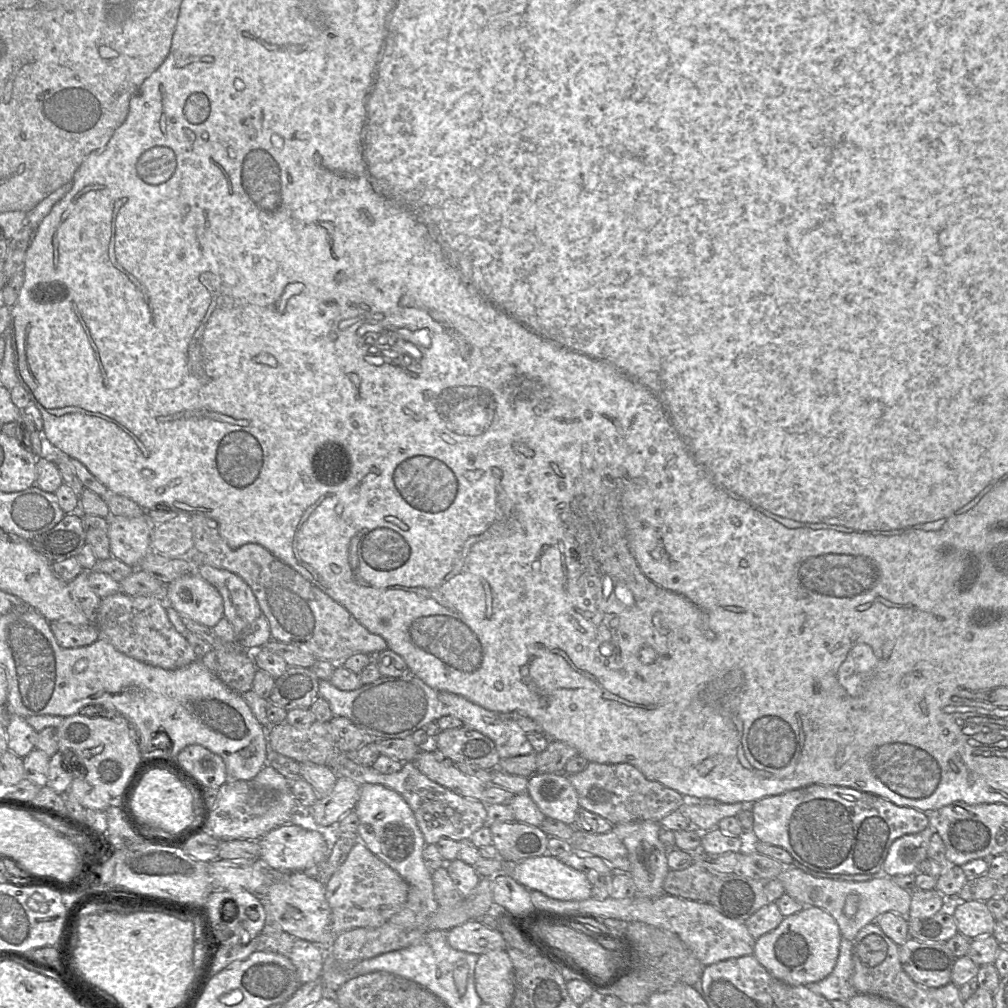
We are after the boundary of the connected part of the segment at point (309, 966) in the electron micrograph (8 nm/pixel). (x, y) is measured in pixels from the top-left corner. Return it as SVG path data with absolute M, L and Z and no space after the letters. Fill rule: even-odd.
M301 939L294 940L288 958L296 968L300 985L314 981L321 976L325 953L317 944Z

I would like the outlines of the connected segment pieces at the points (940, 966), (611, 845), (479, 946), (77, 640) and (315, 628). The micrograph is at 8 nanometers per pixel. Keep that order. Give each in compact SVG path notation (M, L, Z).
M909 938L899 948L902 968L919 986L938 988L951 982L956 957L945 942L920 942Z
M575 830L567 842L574 852L588 852L604 859L614 872L629 872L627 848L612 831L592 834Z
M469 920L448 930L447 942L455 950L476 955L492 950L507 951L500 933L477 920Z
M52 621L50 628L62 648L88 646L100 638L99 631L94 623L75 626L66 622Z
M203 514L178 515L179 520L183 519L190 525L193 533L194 545L186 557L194 567L208 565L228 570L240 576L251 588L269 623L271 639L297 646L312 654L316 660L327 660L332 663L342 663L354 654L380 653L388 648L386 641L381 636L367 630L346 608L313 585L295 569L276 558L263 546L256 543L247 543L237 549L232 549L221 537L218 524L213 519Z

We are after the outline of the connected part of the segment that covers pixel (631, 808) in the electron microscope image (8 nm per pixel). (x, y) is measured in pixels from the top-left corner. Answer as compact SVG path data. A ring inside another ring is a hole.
M588 762L581 772L567 776L578 794L580 807L600 815L612 825L633 821L659 822L684 803L683 795L659 782L647 779L628 763Z

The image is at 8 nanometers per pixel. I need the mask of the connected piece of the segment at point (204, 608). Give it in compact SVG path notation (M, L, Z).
M198 574L183 575L167 584L166 603L180 615L213 628L224 617L218 590Z

